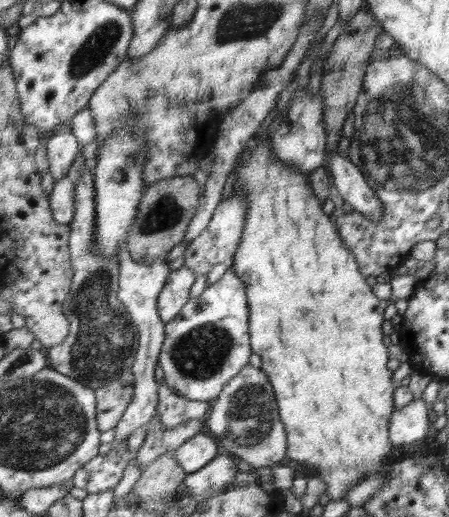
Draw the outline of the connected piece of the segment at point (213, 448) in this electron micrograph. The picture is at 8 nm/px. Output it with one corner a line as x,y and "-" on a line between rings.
198,433
182,443
175,450
175,459
181,463
186,473
203,469
219,453
215,439
207,437
207,433

